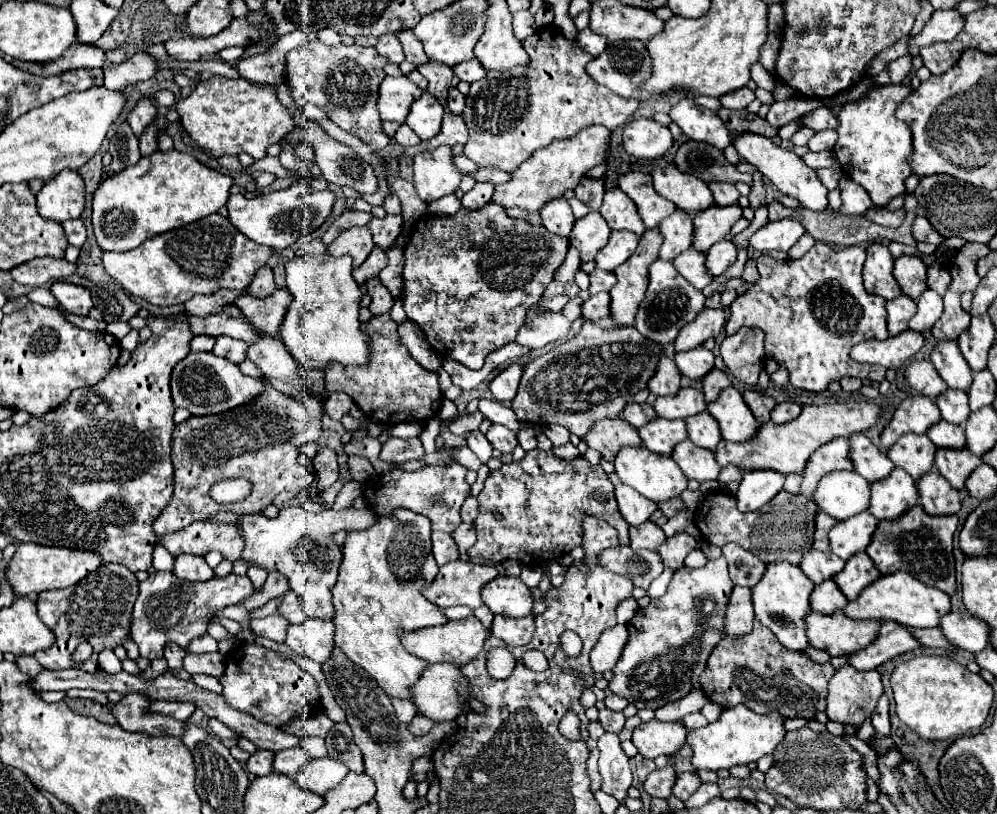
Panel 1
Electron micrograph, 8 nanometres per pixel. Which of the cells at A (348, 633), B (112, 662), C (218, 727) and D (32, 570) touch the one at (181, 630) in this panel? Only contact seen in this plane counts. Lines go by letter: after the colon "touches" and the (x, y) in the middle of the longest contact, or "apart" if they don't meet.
A: apart
B: apart
C: apart
D: apart

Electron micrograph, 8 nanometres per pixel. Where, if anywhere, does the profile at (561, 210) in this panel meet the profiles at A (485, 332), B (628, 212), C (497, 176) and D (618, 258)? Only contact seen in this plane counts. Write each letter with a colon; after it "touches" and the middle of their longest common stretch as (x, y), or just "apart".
A: touches (553, 233)
B: apart
C: apart
D: apart

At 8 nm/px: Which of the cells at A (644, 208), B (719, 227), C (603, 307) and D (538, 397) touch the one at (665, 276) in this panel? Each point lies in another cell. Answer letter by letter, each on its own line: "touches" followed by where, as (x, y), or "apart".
A: apart
B: apart
C: apart
D: touches (647, 338)

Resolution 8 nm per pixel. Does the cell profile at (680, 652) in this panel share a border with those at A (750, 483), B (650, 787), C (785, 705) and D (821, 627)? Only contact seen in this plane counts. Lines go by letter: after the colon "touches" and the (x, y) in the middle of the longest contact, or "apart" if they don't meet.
A: apart
B: apart
C: touches (707, 658)
D: apart

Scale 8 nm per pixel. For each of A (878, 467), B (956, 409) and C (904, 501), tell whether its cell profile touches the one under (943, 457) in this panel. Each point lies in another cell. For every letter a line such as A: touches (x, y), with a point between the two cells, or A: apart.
A: apart
B: apart
C: apart

